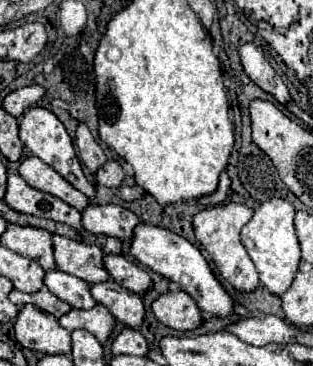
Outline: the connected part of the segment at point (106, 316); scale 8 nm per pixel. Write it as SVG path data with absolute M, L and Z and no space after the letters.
M97 304L91 310L77 310L77 308L73 308L69 314L61 316L59 324L65 330L69 330L69 332L73 332L77 328L85 328L99 342L105 342L111 336L111 332L115 330L115 318L113 318L113 314L105 306L101 306L101 304Z

